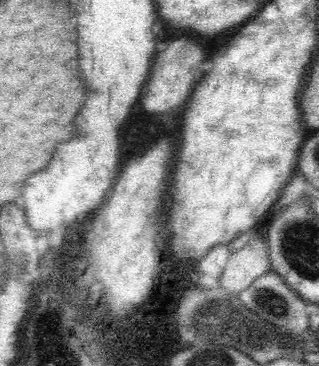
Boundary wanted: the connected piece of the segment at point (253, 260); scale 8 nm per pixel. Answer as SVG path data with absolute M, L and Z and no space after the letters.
M259 237L229 257L225 271L221 271L219 285L229 293L239 295L269 269L271 261L267 253L267 243Z

